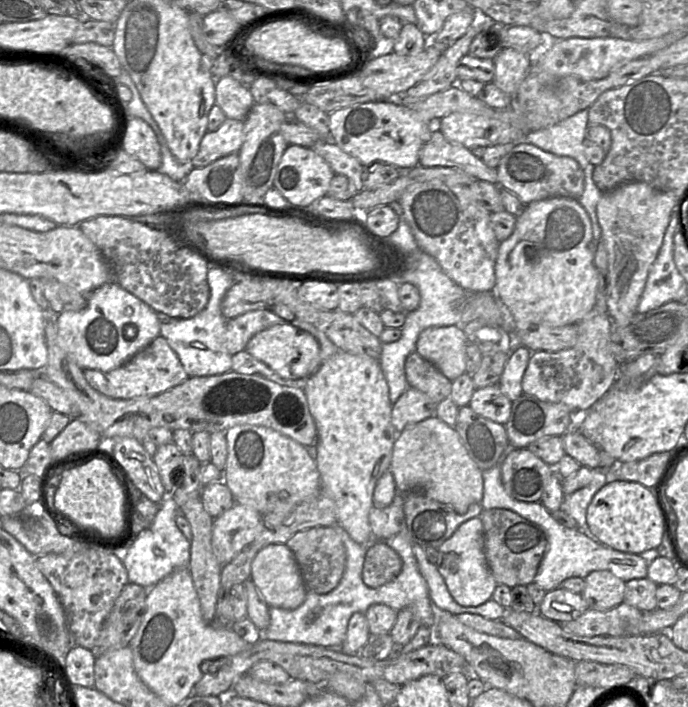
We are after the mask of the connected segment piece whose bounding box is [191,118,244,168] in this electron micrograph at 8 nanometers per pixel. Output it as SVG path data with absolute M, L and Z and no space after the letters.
M226 118L220 127L203 136L192 159L194 168L202 168L232 153L238 153L244 142L243 120Z

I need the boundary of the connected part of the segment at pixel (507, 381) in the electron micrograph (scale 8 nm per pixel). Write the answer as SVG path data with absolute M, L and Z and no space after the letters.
M517 345L510 352L498 385L501 392L511 401L523 394L522 379L532 352L525 346Z

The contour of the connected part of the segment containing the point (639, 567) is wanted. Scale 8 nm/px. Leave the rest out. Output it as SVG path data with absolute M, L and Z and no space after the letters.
M509 443L499 457L497 464L482 471L484 492L481 506L484 510L492 508L511 510L523 518L538 524L545 531L548 540L547 549L533 583L548 592L560 587L561 583L567 578L585 578L591 572L599 570L609 570L624 582L632 579L647 578L649 562L646 557L639 554L617 551L603 545L590 535L590 529L586 520L587 508L594 495L607 484L606 473L596 474L590 484L564 497L560 510L569 514L577 522L577 528L568 528L557 522L541 502L518 501L505 491L501 479L501 467L508 455L515 449Z

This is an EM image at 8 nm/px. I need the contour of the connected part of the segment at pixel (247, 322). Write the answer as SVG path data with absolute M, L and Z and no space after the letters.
M271 308L246 312L226 322L225 347L230 355L245 350L249 340L257 333L276 324L287 323Z

